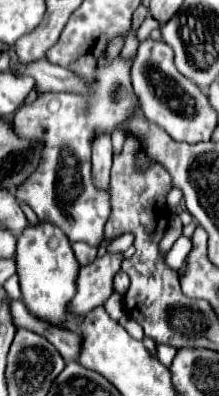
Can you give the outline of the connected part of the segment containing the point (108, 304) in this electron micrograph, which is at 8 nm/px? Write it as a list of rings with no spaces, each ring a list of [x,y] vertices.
[[[112,292],[110,298],[104,302],[104,308],[108,310],[108,314],[114,318],[114,320],[120,320],[122,314],[124,314],[124,302],[122,302],[122,294],[118,292]]]

